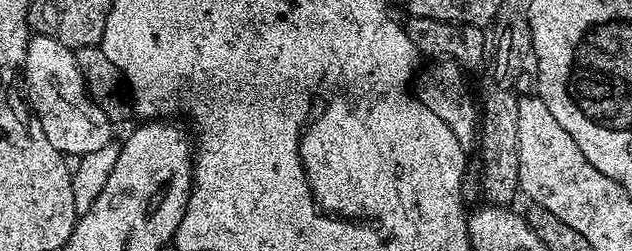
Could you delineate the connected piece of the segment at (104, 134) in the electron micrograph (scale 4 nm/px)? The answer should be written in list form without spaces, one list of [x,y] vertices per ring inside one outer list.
[[[34,34],[27,45],[23,83],[24,79],[25,87],[23,86],[23,91],[27,96],[28,106],[31,108],[37,123],[43,129],[47,141],[51,141],[51,145],[55,145],[55,149],[62,155],[82,156],[87,153],[95,153],[95,149],[103,149],[114,142],[114,124],[109,122],[108,117],[103,113],[103,109],[99,109],[99,105],[95,105],[95,101],[89,96],[83,77],[79,73],[74,48],[63,45],[46,35]]]

